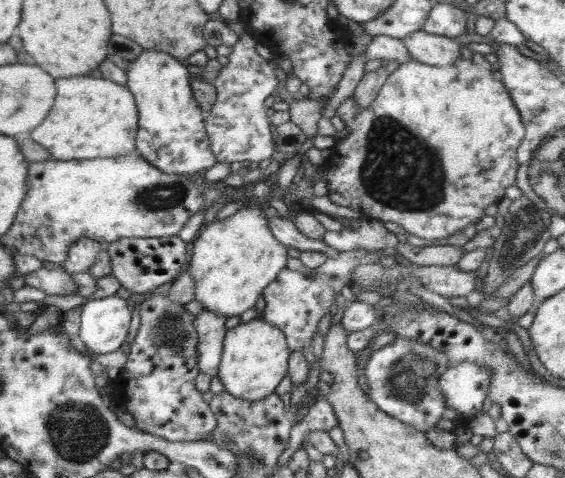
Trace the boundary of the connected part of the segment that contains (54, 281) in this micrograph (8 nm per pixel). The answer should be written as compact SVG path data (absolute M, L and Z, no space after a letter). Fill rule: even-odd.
M38 269L34 273L24 275L24 285L44 291L46 295L74 295L78 285L71 275L63 269Z

